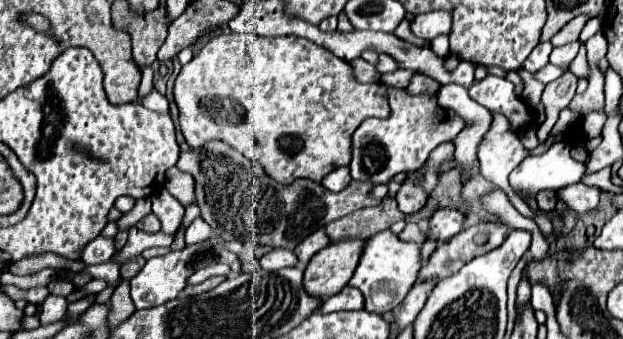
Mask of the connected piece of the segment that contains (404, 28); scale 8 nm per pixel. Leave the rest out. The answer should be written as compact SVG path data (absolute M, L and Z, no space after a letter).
M404 18L400 22L399 26L395 29L395 32L393 34L395 34L398 38L401 38L402 40L405 40L416 46L420 46L420 47L422 47L422 46L429 47L430 46L430 41L422 40L412 34L412 32L410 30L410 23L406 18Z

